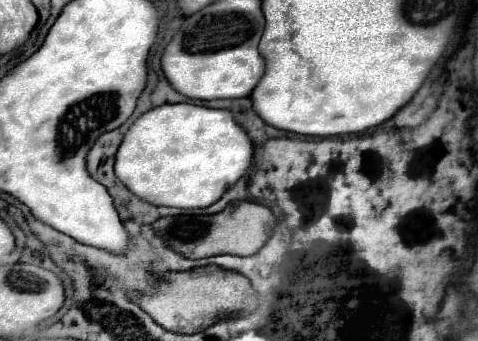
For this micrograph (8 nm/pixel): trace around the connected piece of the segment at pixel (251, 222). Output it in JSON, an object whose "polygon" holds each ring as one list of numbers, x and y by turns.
{"polygon":[[233,202,223,212,213,216,163,217,155,221,153,230,165,240,167,246,177,250,187,258,207,258,215,254,233,254,233,256,253,256,257,254,277,226,275,214,255,202]]}

